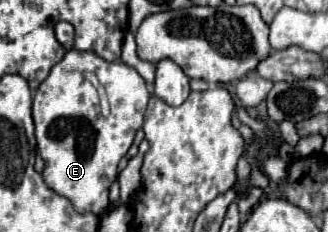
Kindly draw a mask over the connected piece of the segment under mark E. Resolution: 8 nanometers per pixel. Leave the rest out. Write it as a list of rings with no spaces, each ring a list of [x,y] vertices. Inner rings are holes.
[[[69,50],[69,52],[65,54],[65,58],[51,68],[51,74],[41,82],[41,86],[37,88],[37,92],[35,92],[35,96],[33,96],[35,138],[37,138],[39,154],[41,154],[41,158],[45,160],[45,170],[43,170],[43,180],[45,180],[45,184],[47,184],[51,190],[55,190],[57,194],[69,198],[77,212],[93,212],[93,214],[97,214],[97,216],[103,216],[103,214],[109,210],[109,186],[111,186],[113,180],[117,178],[117,164],[119,164],[119,160],[127,154],[127,150],[131,148],[133,138],[135,138],[135,132],[137,132],[137,130],[141,128],[141,124],[143,124],[143,114],[145,114],[145,108],[147,108],[149,98],[151,98],[151,94],[149,94],[147,82],[145,82],[131,66],[125,66],[123,62],[107,62],[107,60],[103,60],[101,56],[97,56],[97,54],[93,54],[93,52]],[[93,82],[105,82],[105,112],[101,110],[101,94],[99,94],[99,90],[97,90],[97,86],[95,86]]]

